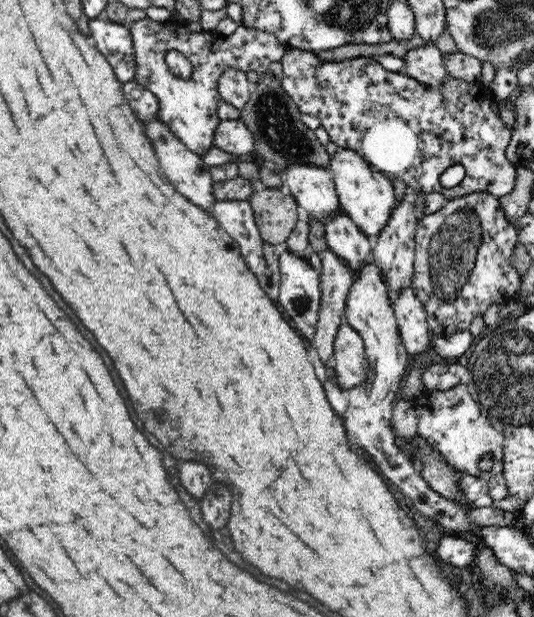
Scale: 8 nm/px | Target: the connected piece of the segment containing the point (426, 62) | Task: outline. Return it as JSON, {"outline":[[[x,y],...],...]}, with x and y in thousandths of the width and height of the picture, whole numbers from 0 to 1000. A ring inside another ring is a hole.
{"outline":[[[794,73],[770,78],[757,97],[760,120],[785,135],[816,141],[830,135],[830,125],[837,120],[830,104],[830,88],[816,73]]]}

